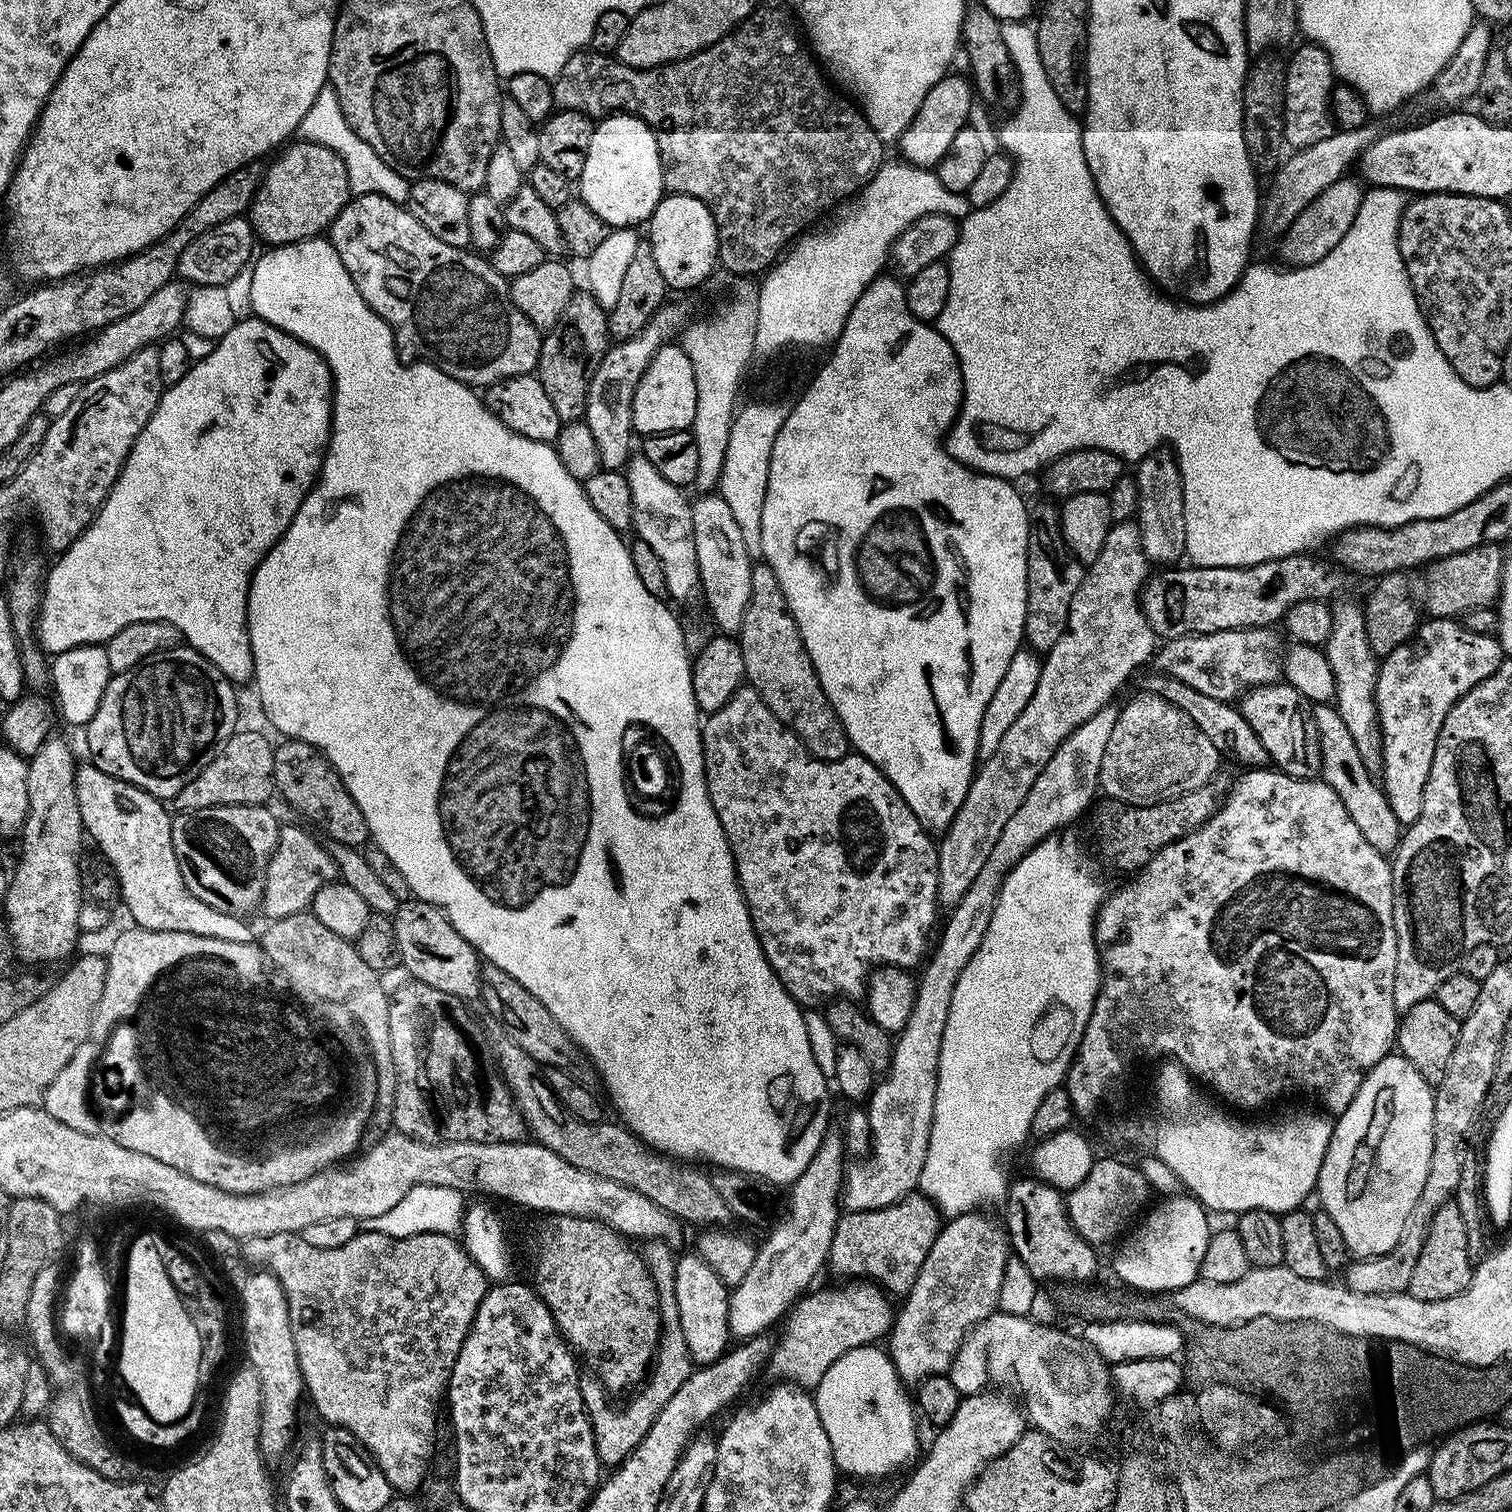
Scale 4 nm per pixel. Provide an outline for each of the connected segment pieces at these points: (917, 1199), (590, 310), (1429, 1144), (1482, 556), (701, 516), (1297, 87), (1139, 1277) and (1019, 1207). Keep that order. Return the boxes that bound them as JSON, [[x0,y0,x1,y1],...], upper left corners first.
[[827,1194,941,1298],[535,290,609,424],[1318,1054,1434,1258],[1424,542,1505,618],[691,494,753,634],[1284,42,1334,150],[1112,1195,1210,1294],[1004,1176,1100,1282]]

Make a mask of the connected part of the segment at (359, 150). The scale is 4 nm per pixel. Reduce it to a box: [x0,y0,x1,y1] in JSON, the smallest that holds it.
[298,86,409,205]

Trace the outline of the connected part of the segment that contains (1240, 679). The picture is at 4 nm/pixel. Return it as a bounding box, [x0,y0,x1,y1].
[1154,627,1282,702]

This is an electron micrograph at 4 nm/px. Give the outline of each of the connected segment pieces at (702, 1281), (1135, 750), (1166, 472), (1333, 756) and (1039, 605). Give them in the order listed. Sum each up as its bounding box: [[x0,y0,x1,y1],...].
[[674,1254,730,1366],[1100,691,1222,804],[1134,448,1185,566],[1312,703,1402,854],[1024,504,1086,654]]

